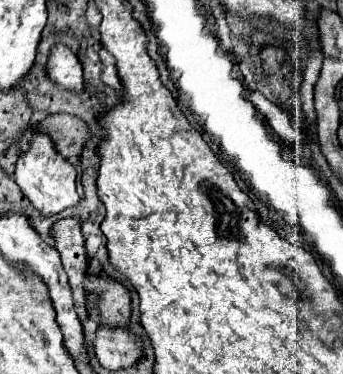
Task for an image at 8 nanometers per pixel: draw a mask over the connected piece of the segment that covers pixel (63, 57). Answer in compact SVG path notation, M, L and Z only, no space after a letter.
M56 44L50 50L48 62L46 62L46 72L58 88L72 90L72 92L84 92L82 64L80 64L78 56L64 44Z

